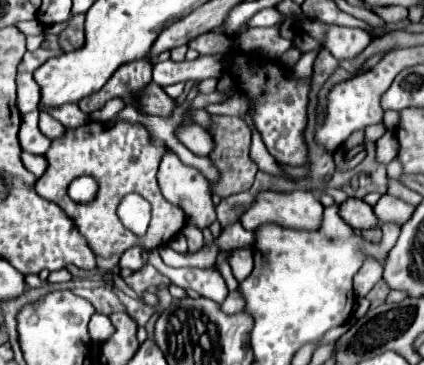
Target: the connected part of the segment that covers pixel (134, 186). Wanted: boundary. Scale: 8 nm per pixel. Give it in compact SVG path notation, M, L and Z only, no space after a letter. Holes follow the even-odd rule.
M90 120L82 126L66 128L62 136L52 140L50 150L46 152L48 168L36 180L36 192L46 200L56 202L76 222L78 230L86 238L90 238L90 248L96 254L122 254L134 246L154 250L168 244L186 222L182 208L170 204L162 196L156 182L158 164L164 152L168 152L168 146L164 142L154 142L142 126L132 126L126 122L118 122L116 126L104 126L102 122ZM82 174L88 174L98 182L98 194L88 204L72 202L72 198L68 196L68 184ZM130 192L138 192L152 204L152 226L148 228L148 236L132 234L116 216L118 202L124 194Z

